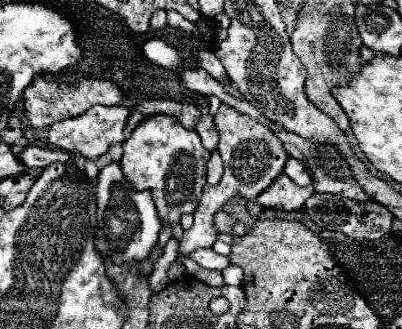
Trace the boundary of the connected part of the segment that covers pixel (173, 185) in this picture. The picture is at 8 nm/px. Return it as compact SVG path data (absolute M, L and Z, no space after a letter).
M153 115L137 125L131 137L123 143L121 169L137 191L153 191L153 201L161 221L171 221L171 225L175 225L183 213L195 211L201 189L205 187L207 161L209 151L201 145L197 131L187 131L175 117Z

